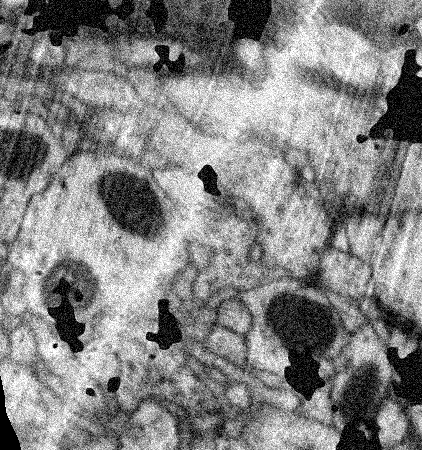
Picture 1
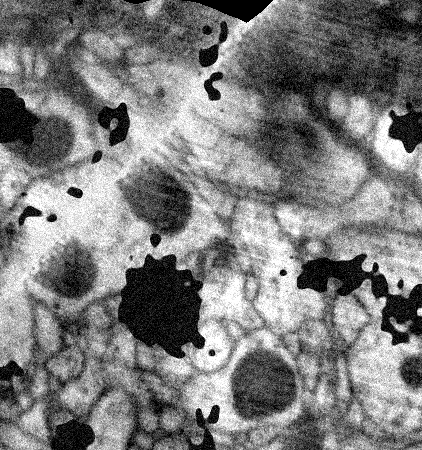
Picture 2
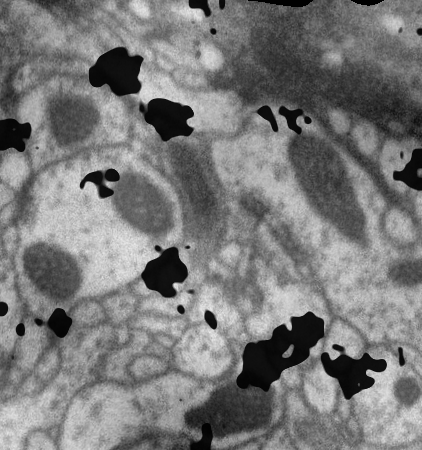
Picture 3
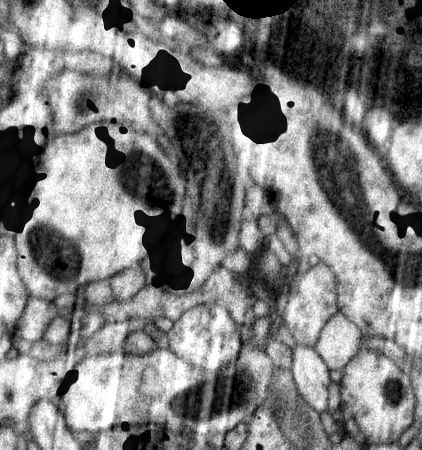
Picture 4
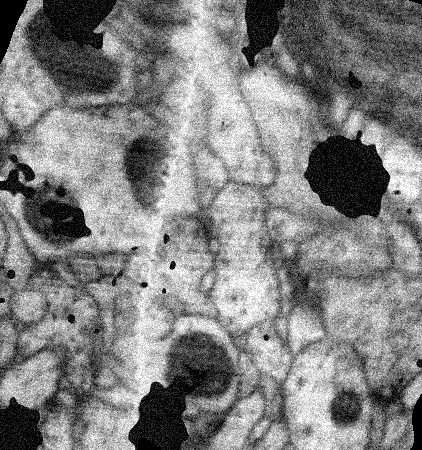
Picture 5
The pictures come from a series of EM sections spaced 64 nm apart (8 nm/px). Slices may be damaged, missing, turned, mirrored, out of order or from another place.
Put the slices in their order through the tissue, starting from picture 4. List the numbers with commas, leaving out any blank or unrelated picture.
4, 3, 2, 5, 1

